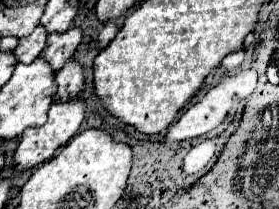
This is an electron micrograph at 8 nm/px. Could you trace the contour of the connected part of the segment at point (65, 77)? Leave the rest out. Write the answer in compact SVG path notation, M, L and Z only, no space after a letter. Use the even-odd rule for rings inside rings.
M70 59L64 63L64 67L56 73L56 81L58 81L58 93L56 99L68 99L68 97L76 97L84 85L84 73L82 73L82 65L76 59Z

